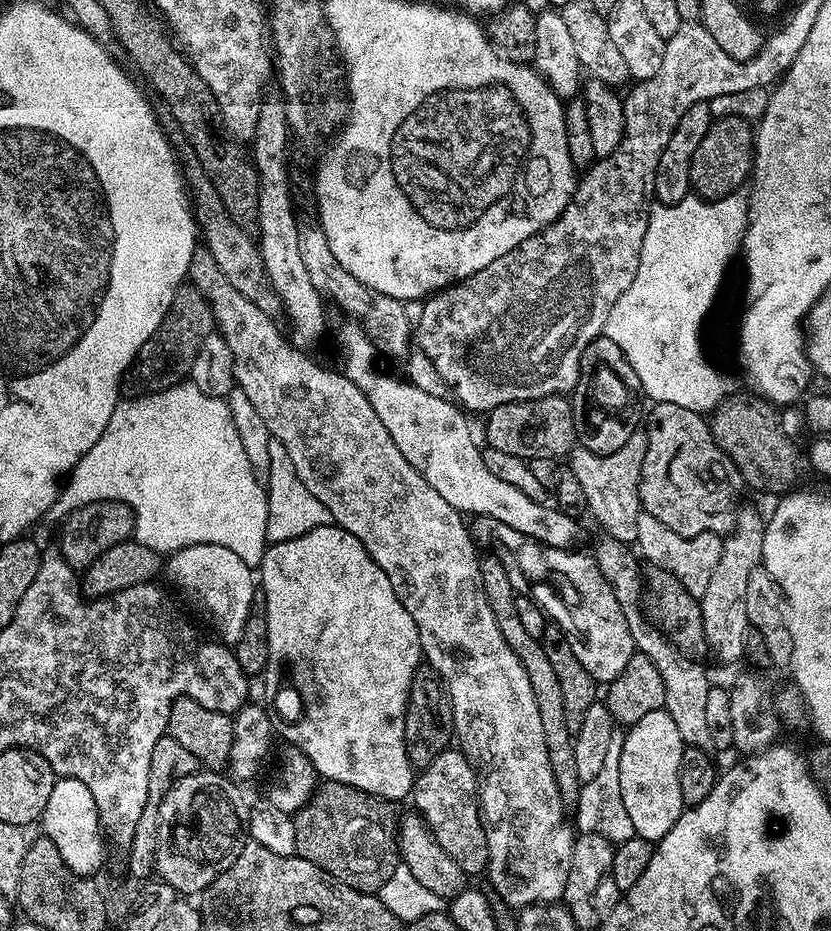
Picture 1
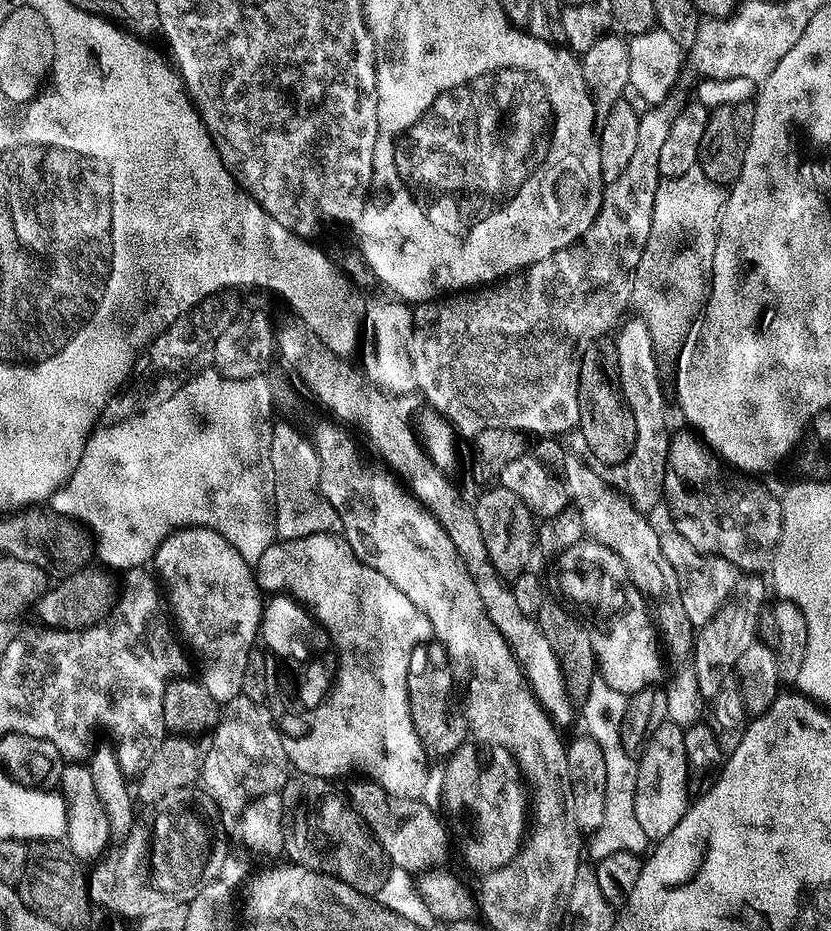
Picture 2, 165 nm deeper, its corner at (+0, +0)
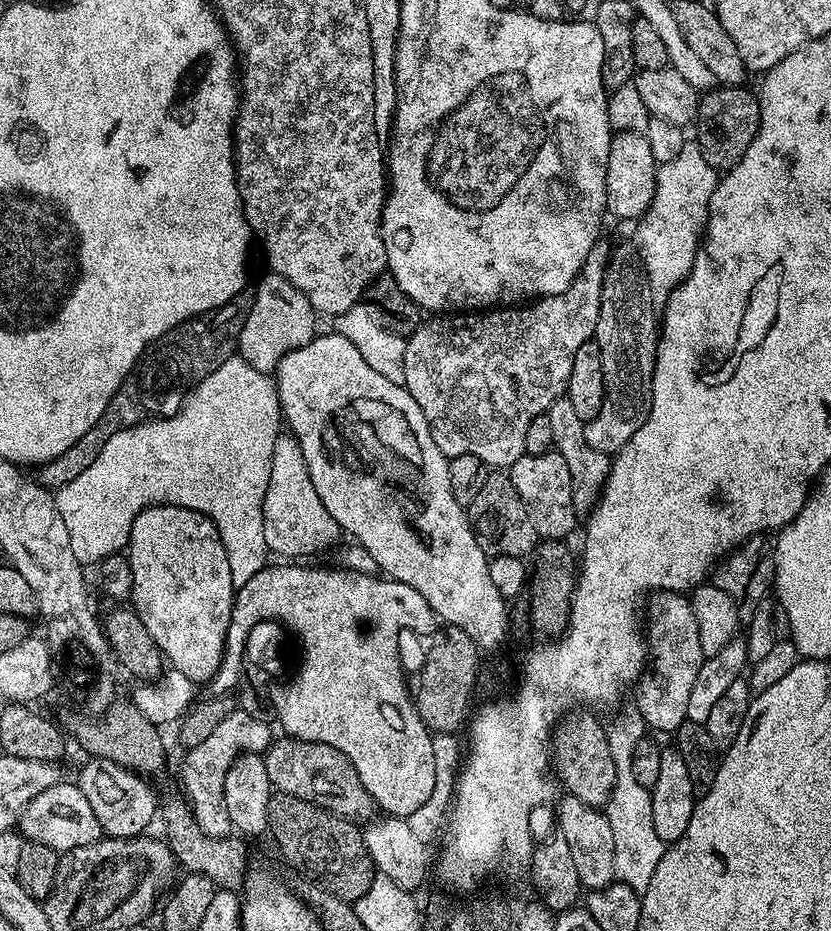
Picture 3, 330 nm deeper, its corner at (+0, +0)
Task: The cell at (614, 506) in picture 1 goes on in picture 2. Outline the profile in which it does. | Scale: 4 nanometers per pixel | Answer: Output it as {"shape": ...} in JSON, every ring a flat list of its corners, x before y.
{"shape":[[625,319,614,336,618,350,618,372,620,389,624,401,628,403,634,418,634,446,630,454,620,464,607,469,606,479,616,491,620,492,640,514,648,514,656,503,661,503,664,487,664,467,668,461,668,400,660,385,661,361,654,350,654,342,648,337,645,325,639,319]]}

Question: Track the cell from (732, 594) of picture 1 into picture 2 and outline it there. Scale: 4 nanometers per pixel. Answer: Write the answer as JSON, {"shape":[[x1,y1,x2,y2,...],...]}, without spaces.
{"shape":[[756,574,745,575,718,614,714,614,712,621,695,633,690,663,694,678,698,678,698,690,705,701,711,702,722,687,722,682,729,680,735,673,738,658,742,658,746,646,757,643,756,627,760,624,760,611,764,608,764,584,760,579]]}

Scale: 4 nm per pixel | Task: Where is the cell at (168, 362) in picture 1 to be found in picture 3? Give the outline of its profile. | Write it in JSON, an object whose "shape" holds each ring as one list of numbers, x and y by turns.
{"shape":[[245,286,221,308,204,312,200,316,191,316,186,322,148,345,133,366,131,374,114,394,114,398,110,398,106,410,102,410,102,418,98,418,98,422,94,422,94,426,90,426,90,430,86,430,86,434,82,434,82,438,78,438,78,442,74,442,74,446,66,450,66,454,58,454,58,458,39,465,34,473,36,483,49,490,58,490,68,482,74,482,74,478,94,462,102,446,106,446,106,442,109,442,114,434,118,434,120,429,134,427,136,424,145,423,149,418,159,417,165,410,171,409,181,397,196,388,202,378,218,370,218,366,222,366,222,362,229,360,237,351,240,331,246,322,246,314,250,314,253,302,254,291]]}

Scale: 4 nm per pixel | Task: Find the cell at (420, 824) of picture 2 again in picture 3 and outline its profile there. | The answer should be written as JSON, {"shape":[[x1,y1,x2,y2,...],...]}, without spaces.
{"shape":[[273,739,263,753,266,774,270,774,275,791,310,802,344,820,368,822,377,815,374,798,370,798,366,786,362,786,362,778,358,778,358,770,354,770,350,758,346,758,342,750,318,742,283,739]]}

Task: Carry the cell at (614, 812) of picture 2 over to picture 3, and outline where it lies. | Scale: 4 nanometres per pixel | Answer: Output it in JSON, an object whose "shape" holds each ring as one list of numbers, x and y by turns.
{"shape":[[628,706,625,712,620,712,609,723,606,728,608,741,610,742,610,754,614,758,616,767,616,781,614,790,610,794,606,805,606,815,610,822,610,830,614,833,614,870,616,880,619,883,630,886,630,890,642,894,646,886,650,886,650,878,654,878,654,870,658,870,658,862,662,862,665,845,662,838,658,838,658,833,654,830,654,806,652,805,652,793,646,786,640,785,630,774,630,762,634,758,634,746,646,736,646,725,642,714,634,706]]}

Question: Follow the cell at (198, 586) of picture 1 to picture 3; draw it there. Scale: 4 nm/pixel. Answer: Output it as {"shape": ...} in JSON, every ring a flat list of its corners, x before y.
{"shape":[[154,505,143,509,132,523,126,555,132,571,130,604,142,626,146,626,146,630,150,630,150,638,158,642,171,671,184,674,196,686,207,685,222,662,234,599,230,558,226,558,226,550,214,522,182,506]]}

